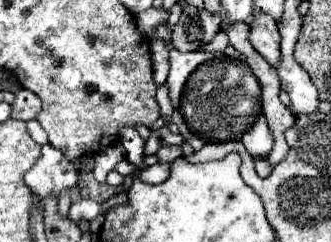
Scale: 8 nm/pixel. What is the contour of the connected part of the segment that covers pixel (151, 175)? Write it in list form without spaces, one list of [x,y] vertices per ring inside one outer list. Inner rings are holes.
[[[157,163],[157,165],[151,165],[149,169],[141,171],[141,181],[145,183],[161,183],[169,177],[169,163]]]

